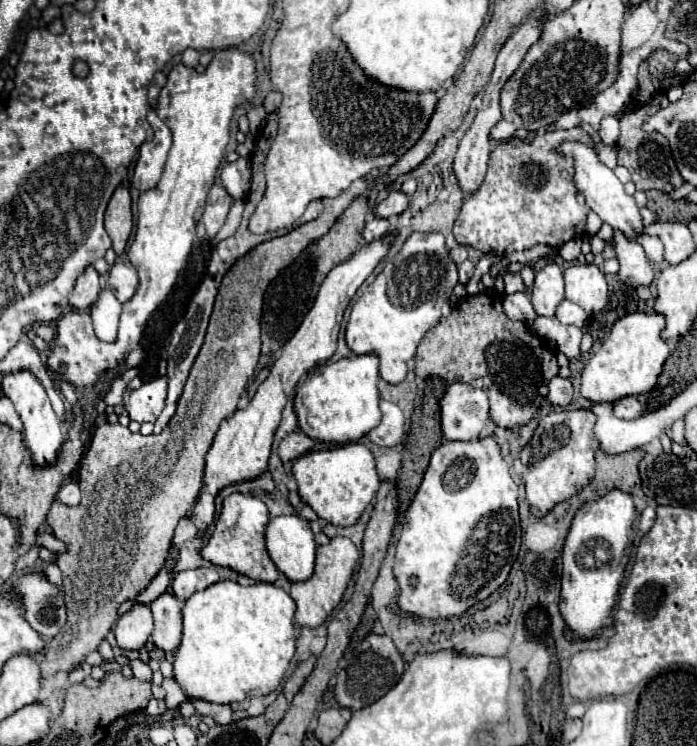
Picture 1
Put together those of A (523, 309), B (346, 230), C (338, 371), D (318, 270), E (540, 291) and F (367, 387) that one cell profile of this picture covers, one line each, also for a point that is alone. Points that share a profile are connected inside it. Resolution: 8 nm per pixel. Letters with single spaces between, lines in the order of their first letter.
A
B D
C F
E

